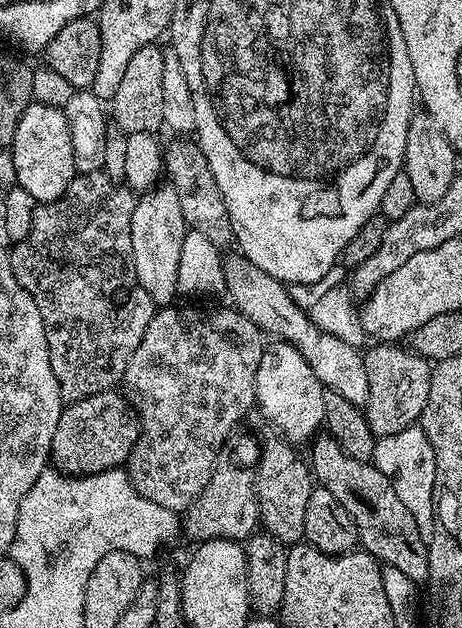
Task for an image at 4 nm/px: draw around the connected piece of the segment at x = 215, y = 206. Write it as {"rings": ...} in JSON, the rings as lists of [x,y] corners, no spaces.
{"rings":[[[175,137],[172,140],[163,152],[163,166],[169,186],[177,193],[177,202],[181,204],[181,213],[185,213],[188,228],[209,237],[213,245],[227,249],[235,237],[233,225],[229,221],[229,209],[225,209],[225,197],[221,197],[221,188],[213,178],[213,169],[209,169],[209,161],[205,161],[205,153],[198,142],[190,138]]]}

